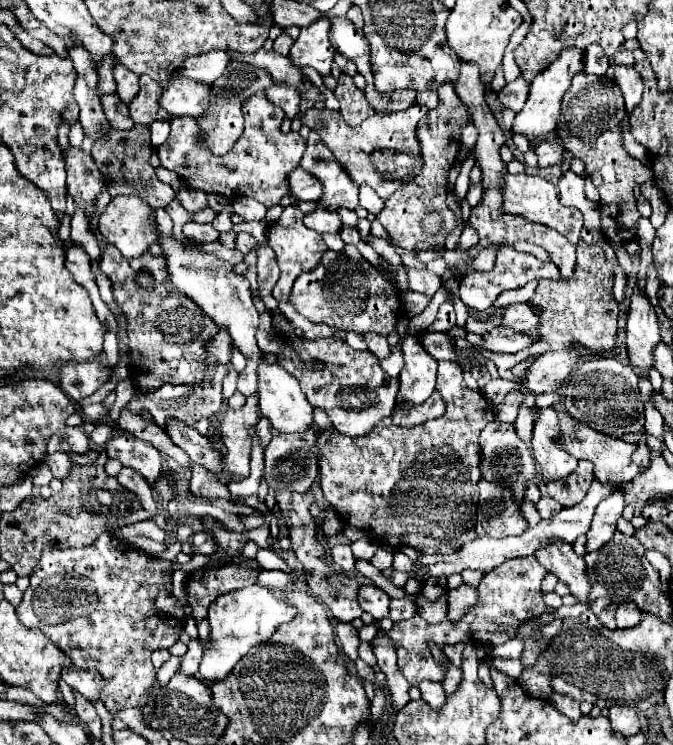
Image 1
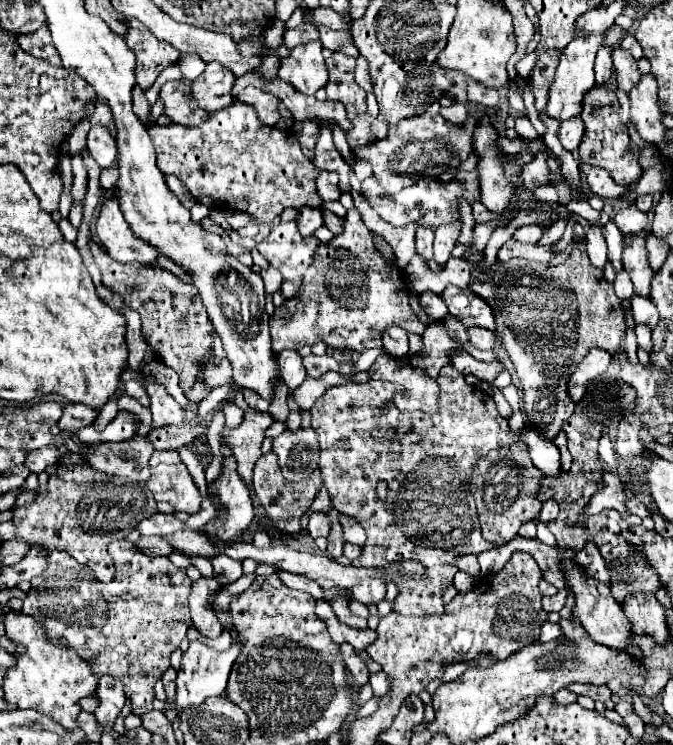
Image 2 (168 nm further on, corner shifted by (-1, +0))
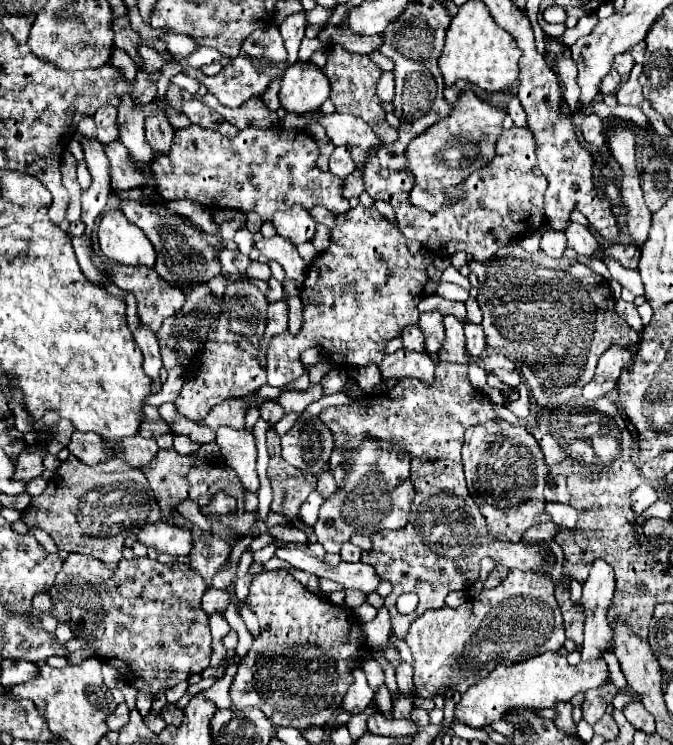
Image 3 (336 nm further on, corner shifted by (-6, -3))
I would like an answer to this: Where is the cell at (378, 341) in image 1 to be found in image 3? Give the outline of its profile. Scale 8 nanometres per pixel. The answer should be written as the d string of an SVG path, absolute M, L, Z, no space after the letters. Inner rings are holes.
M405 326L401 330L401 340L403 340L403 348L411 352L425 352L425 336L417 326Z

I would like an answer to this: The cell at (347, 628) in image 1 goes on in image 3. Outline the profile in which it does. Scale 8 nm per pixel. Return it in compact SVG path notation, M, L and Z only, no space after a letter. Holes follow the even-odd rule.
M353 668L351 674L353 674L353 684L351 684L351 688L347 690L347 694L343 698L343 708L357 714L371 702L373 688L367 684L367 678L359 668Z

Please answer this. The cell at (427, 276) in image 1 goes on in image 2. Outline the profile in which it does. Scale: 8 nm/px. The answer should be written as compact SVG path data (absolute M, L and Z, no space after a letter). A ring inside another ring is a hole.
M432 291L420 293L420 305L430 319L444 319L446 317L446 305L442 305L442 299Z

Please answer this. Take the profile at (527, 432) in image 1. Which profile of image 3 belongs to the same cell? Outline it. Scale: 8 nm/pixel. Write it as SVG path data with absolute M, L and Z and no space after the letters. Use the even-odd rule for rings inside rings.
M445 316L445 340L443 348L437 352L441 362L453 364L469 364L471 356L465 350L465 334L463 324L455 316Z

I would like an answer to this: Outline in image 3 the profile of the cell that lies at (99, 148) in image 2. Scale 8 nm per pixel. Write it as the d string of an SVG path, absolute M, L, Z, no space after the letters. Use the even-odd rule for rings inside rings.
M111 142L105 144L105 152L111 164L111 188L113 192L123 192L123 190L131 190L131 188L139 188L141 184L145 184L149 178L147 174L135 174L135 168L127 156L127 148L123 148L123 144L119 142Z

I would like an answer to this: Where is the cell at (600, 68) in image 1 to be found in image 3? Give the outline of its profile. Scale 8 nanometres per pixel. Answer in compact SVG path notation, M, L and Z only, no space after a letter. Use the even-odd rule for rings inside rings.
M611 70L611 72L601 80L599 90L601 90L603 94L615 94L615 90L619 88L619 84L621 84L621 76L619 76L619 72Z

